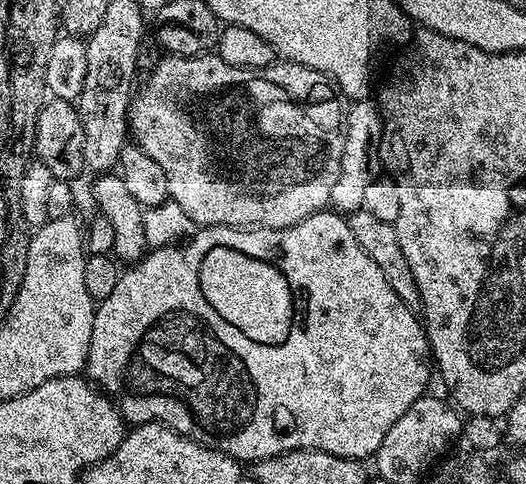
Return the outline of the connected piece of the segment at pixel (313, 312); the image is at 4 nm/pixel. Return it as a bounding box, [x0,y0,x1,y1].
[114,210,431,464]

